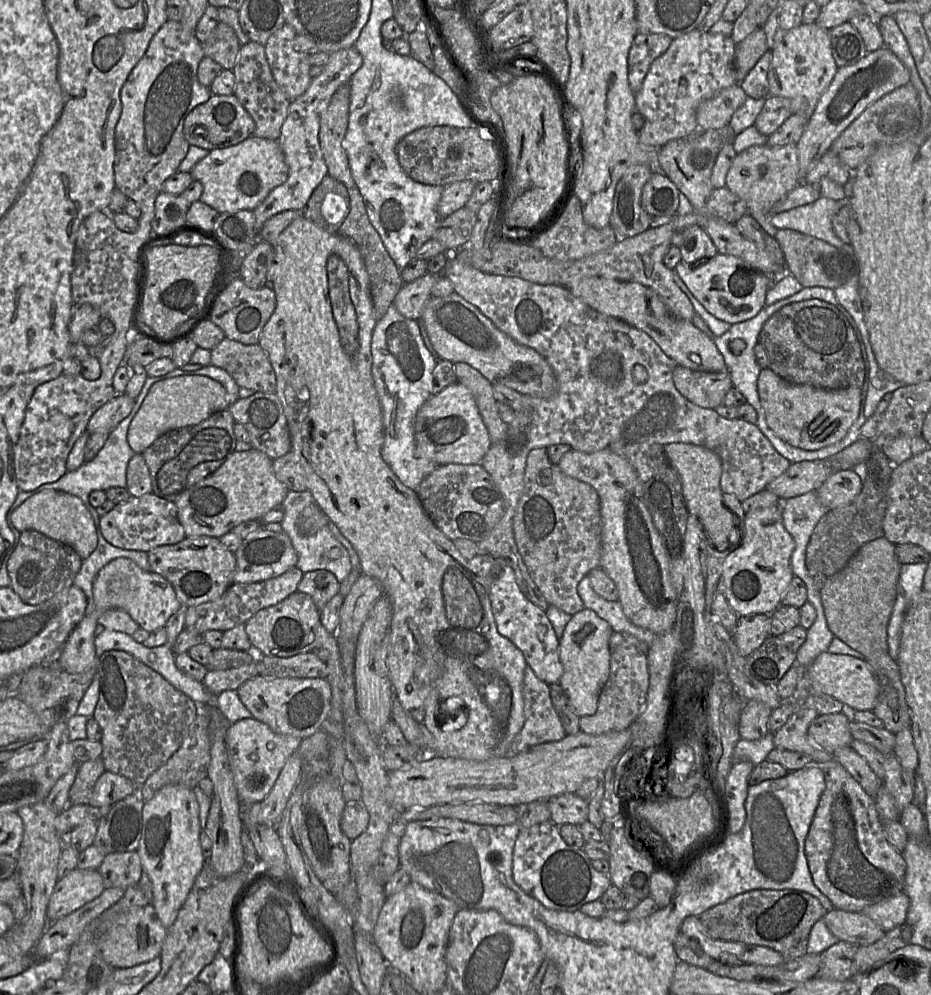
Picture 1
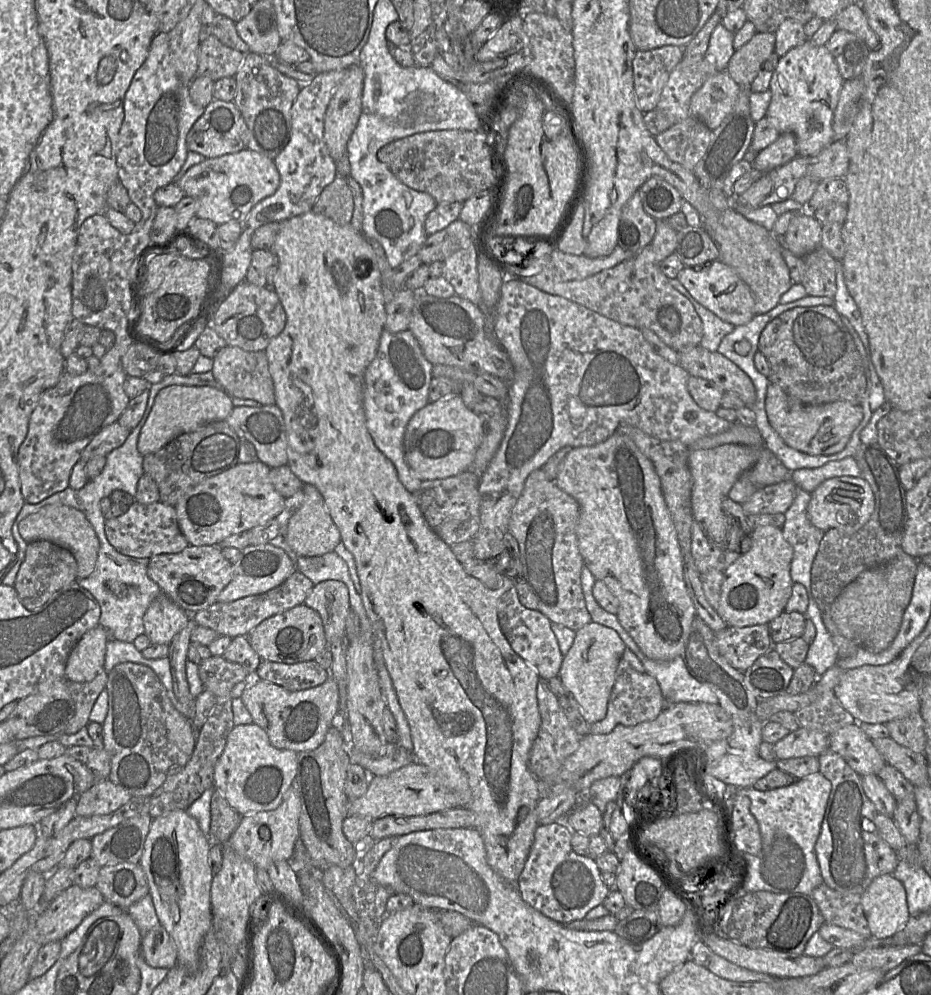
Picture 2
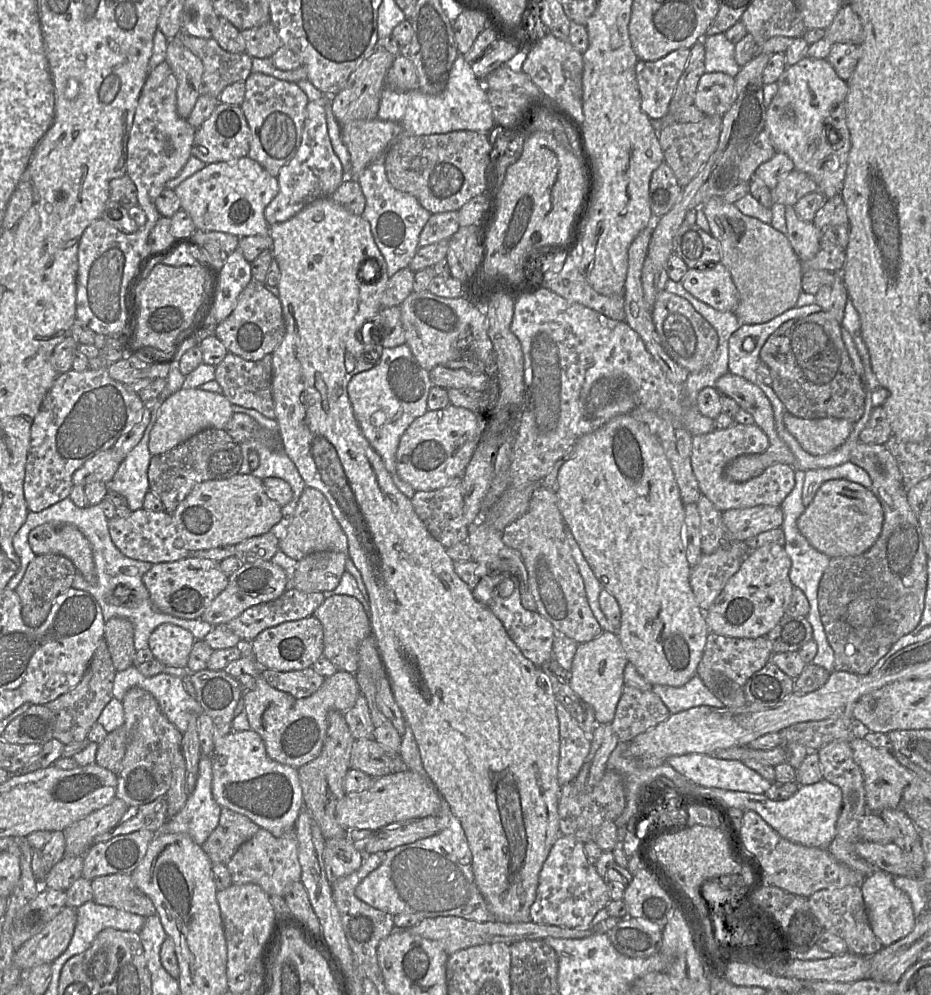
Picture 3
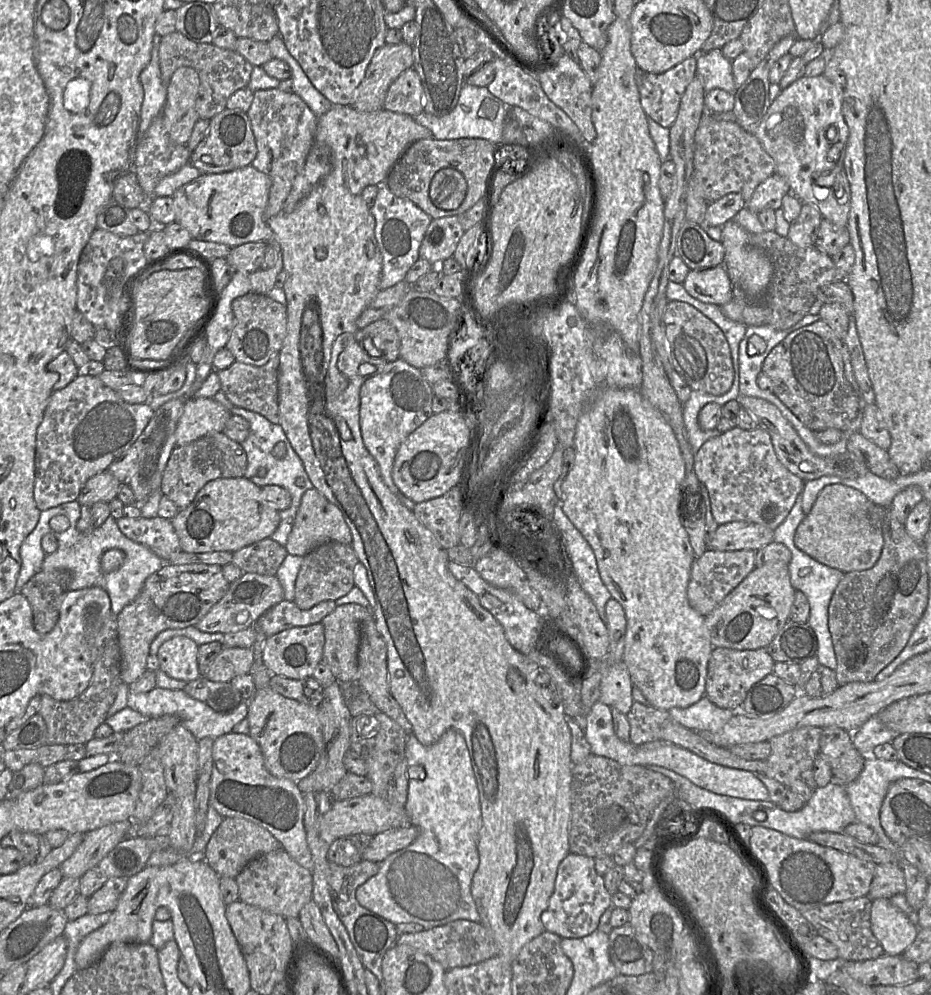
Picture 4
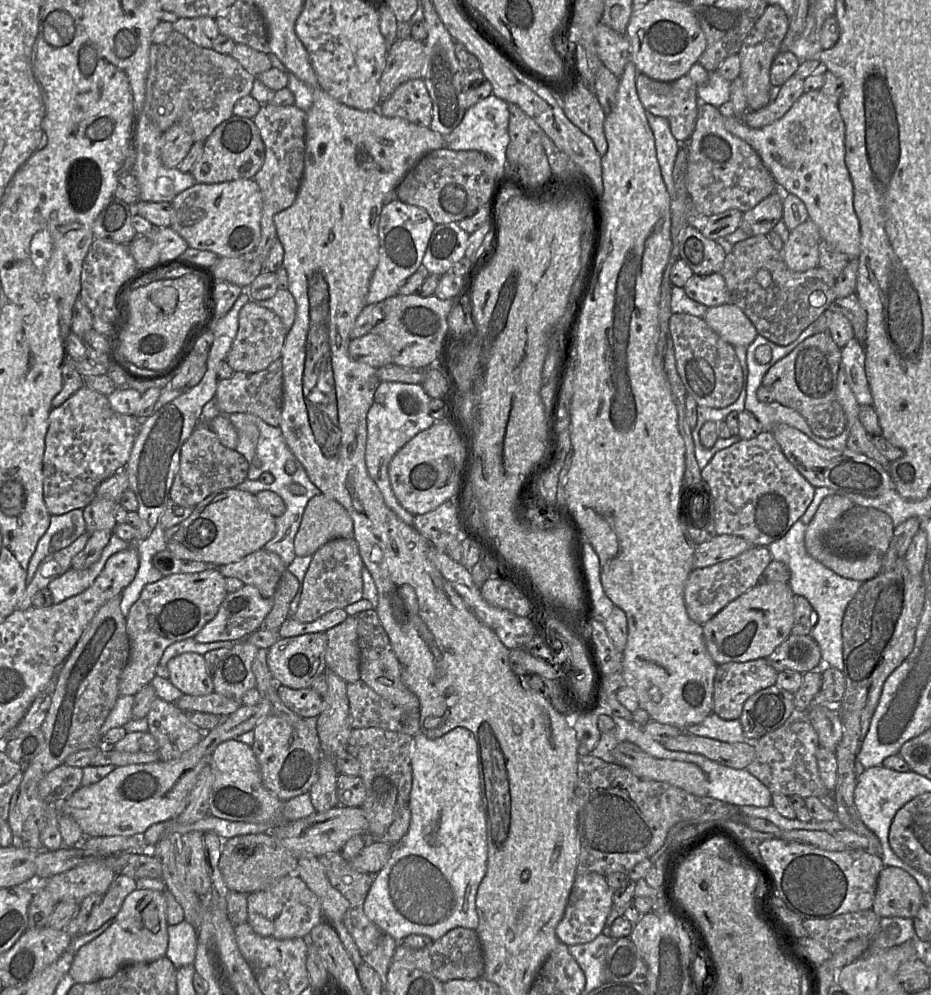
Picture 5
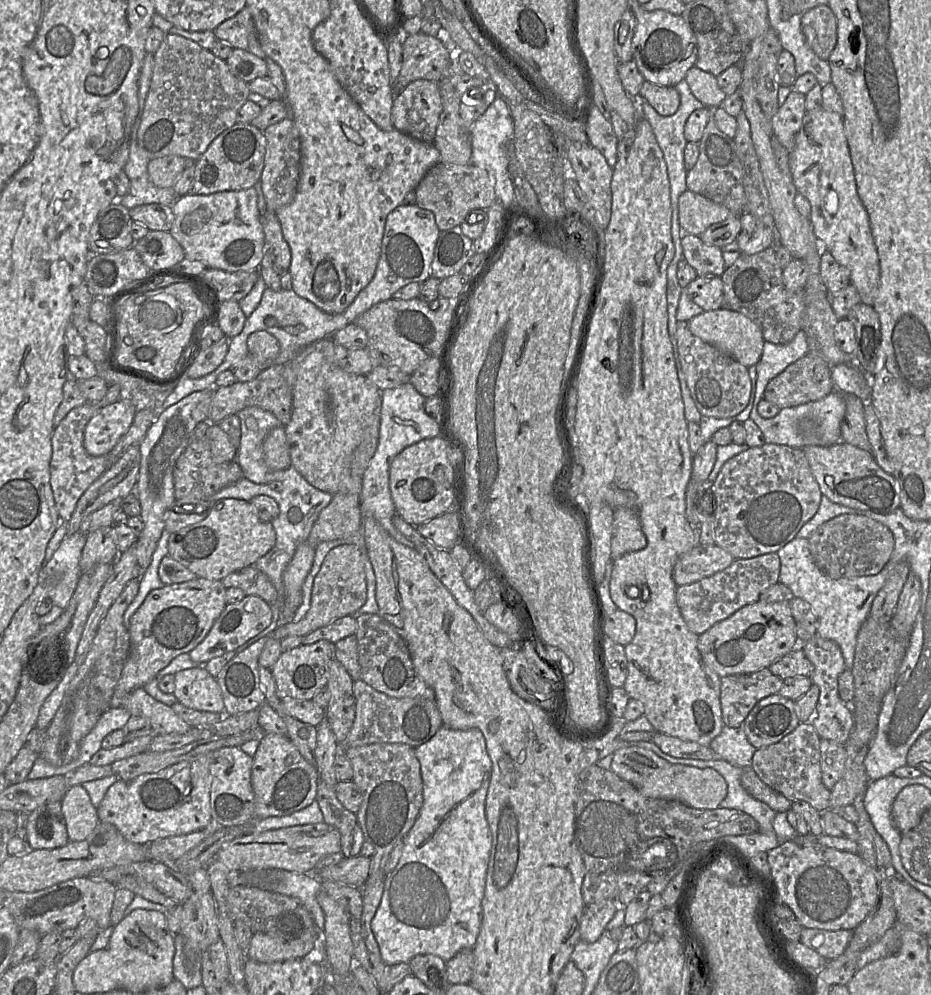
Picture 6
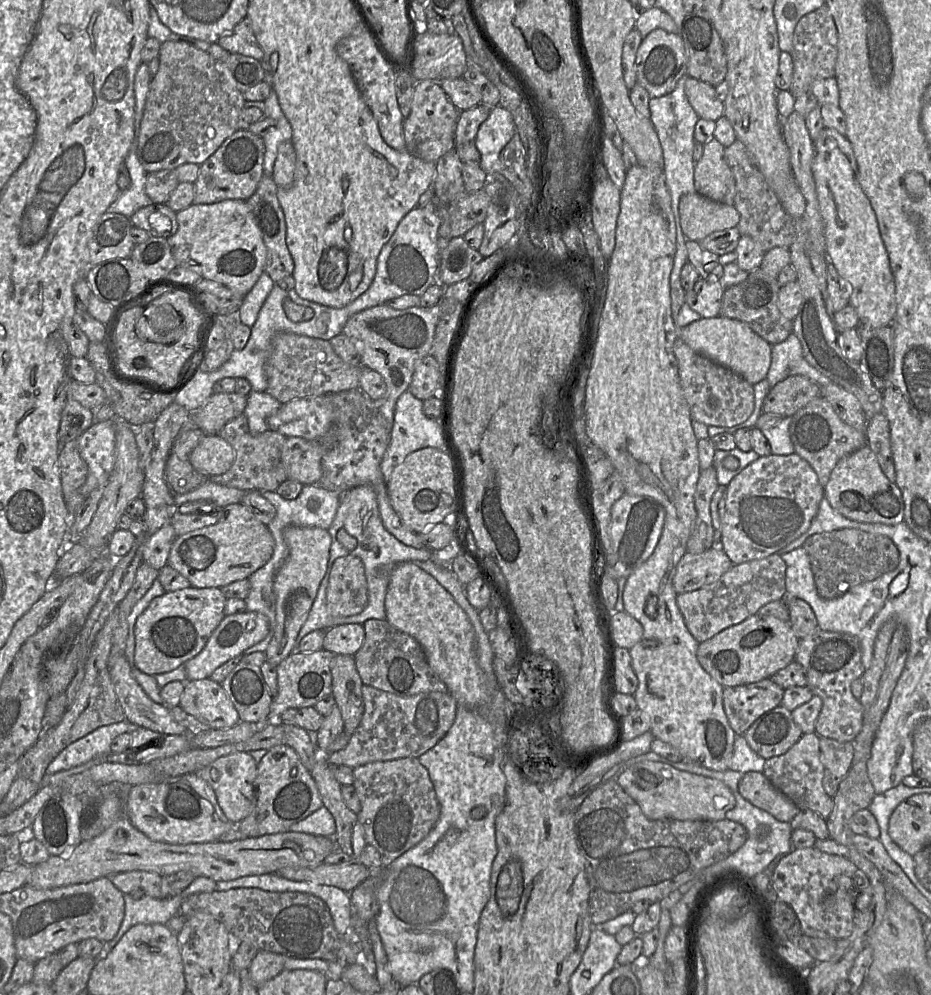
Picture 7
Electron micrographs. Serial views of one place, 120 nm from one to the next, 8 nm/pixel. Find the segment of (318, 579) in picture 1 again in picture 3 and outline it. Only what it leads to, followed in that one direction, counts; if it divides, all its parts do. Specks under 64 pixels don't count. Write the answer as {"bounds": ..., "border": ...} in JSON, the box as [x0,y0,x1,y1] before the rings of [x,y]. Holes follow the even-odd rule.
{"bounds":[314,594,372,674],"border":[[[334,594],[325,598],[315,610],[314,616],[323,626],[323,655],[338,670],[355,674],[358,669],[360,644],[372,632],[370,618],[361,602],[353,596]]]}

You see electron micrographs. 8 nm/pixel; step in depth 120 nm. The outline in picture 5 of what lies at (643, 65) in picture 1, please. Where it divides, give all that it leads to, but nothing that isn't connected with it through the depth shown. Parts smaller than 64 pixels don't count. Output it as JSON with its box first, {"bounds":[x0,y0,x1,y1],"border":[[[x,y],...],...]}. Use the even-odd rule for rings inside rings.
{"bounds":[636,73,699,144],"border":[[[638,73],[636,77],[637,94],[644,109],[655,116],[665,118],[669,122],[672,135],[680,144],[687,144],[695,130],[699,103],[697,88],[688,75],[673,82],[656,81],[643,73]]]}

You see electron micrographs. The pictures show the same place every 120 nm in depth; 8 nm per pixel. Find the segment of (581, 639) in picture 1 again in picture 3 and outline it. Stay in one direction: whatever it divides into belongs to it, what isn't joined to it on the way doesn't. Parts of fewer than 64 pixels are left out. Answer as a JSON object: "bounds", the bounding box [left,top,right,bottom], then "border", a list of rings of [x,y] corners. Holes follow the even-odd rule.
{"bounds":[570,631,628,724],"border":[[[603,631],[597,638],[578,645],[570,669],[570,686],[594,710],[599,724],[610,724],[624,688],[624,669],[628,659],[616,633]]]}

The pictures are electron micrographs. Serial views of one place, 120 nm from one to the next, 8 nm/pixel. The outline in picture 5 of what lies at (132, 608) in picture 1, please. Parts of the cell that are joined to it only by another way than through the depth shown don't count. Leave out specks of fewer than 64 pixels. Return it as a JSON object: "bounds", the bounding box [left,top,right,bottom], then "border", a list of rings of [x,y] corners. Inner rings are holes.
{"bounds":[166,652,214,696],"border":[[[186,652],[170,659],[166,667],[168,680],[182,694],[203,696],[214,692],[212,675],[203,655]]]}

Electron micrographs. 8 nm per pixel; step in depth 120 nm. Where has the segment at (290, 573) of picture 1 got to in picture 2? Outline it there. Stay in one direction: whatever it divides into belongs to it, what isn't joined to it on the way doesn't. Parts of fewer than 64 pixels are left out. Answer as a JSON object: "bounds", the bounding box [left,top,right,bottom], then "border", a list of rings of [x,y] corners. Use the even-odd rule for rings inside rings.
{"bounds":[191,570,313,639],"border":[[[295,570],[284,582],[263,594],[247,596],[233,602],[215,602],[191,616],[197,626],[210,628],[219,635],[231,639],[237,636],[247,636],[263,620],[303,604],[313,586],[313,582],[308,577]]]}

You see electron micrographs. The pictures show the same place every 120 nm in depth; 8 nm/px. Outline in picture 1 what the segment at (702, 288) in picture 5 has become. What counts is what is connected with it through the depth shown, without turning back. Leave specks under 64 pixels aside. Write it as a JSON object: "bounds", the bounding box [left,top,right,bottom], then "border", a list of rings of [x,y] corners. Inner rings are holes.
{"bounds":[674,253,770,325],"border":[[[720,253],[697,267],[680,261],[674,272],[711,315],[731,325],[755,317],[765,306],[766,294],[770,288],[769,275],[737,257]]]}

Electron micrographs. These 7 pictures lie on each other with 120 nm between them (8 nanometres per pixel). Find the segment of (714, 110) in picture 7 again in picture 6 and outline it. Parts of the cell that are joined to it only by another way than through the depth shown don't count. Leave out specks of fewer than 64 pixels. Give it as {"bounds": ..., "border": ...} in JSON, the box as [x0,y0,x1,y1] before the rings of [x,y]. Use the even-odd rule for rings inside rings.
{"bounds":[685,66,727,108],"border":[[[696,66],[688,70],[685,81],[694,97],[703,104],[704,108],[719,108],[727,97],[719,88],[716,77]]]}

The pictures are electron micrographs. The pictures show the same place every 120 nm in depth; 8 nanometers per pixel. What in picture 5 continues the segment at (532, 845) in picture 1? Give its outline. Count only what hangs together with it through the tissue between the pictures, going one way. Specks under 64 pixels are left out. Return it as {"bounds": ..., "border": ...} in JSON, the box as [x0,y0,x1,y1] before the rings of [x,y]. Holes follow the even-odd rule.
{"bounds":[556,873,613,947],"border":[[[599,873],[578,874],[574,880],[564,915],[556,927],[559,941],[568,947],[593,941],[602,933],[613,907],[613,891],[606,878]]]}

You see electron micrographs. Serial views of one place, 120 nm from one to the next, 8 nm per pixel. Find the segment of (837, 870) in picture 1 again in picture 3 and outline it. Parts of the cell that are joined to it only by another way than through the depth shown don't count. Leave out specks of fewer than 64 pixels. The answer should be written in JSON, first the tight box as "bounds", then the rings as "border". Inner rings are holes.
{"bounds":[817,740,875,877],"border":[[[837,740],[830,742],[821,747],[817,754],[821,764],[823,779],[838,786],[842,792],[842,806],[836,823],[836,834],[827,849],[839,862],[866,877],[875,870],[875,867],[858,856],[854,851],[854,844],[860,839],[858,832],[860,821],[868,812],[862,770],[853,758],[853,751],[849,741]]]}

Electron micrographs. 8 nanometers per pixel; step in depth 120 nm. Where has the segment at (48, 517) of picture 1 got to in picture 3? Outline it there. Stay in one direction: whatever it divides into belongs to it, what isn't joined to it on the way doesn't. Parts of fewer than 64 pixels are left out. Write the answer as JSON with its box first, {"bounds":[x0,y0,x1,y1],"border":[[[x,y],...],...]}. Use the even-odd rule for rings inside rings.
{"bounds":[28,525,97,583],"border":[[[39,525],[29,532],[28,541],[36,555],[63,555],[73,562],[85,580],[90,583],[96,582],[97,574],[91,545],[74,525]]]}

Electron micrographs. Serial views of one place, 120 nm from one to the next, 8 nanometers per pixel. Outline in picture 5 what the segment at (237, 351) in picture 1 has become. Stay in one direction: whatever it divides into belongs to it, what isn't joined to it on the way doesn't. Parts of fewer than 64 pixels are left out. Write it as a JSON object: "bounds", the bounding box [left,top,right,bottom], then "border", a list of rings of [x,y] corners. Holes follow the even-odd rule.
{"bounds":[214,359,283,426],"border":[[[276,359],[266,369],[259,372],[234,372],[230,378],[218,380],[214,398],[217,408],[222,414],[250,413],[271,426],[280,426],[283,405],[282,360]]]}

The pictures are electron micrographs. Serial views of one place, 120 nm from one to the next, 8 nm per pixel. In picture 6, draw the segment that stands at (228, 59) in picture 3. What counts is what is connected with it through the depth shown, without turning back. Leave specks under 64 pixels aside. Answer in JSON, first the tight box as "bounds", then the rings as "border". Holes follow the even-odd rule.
{"bounds":[137,34,249,160],"border":[[[167,34],[154,54],[152,80],[137,131],[138,145],[149,160],[165,156],[198,160],[219,134],[238,122],[238,111],[249,94],[248,84],[230,71],[226,60],[216,57],[190,39]]]}

